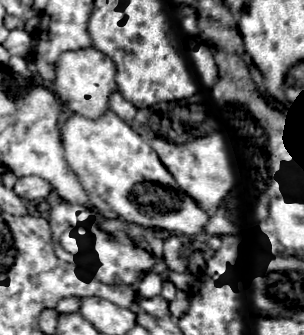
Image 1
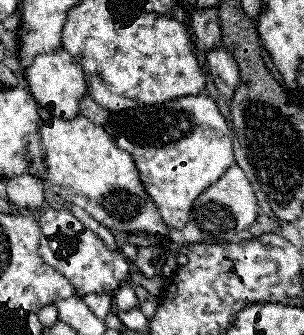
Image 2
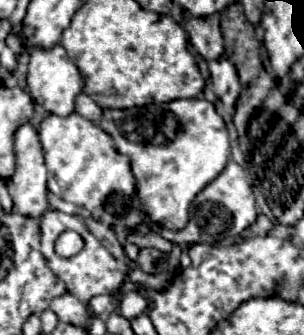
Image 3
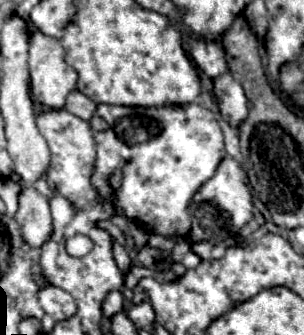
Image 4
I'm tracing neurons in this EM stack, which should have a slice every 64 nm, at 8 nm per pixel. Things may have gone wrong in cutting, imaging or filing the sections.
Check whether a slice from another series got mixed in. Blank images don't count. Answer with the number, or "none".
none

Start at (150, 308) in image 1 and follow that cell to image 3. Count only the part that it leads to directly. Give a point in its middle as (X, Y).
(144, 330)

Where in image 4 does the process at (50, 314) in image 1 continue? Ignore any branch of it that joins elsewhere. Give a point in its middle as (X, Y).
(30, 328)

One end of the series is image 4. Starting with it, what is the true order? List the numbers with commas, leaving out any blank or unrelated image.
4, 3, 2, 1

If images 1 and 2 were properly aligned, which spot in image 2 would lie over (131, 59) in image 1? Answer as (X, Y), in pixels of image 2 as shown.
(104, 65)

